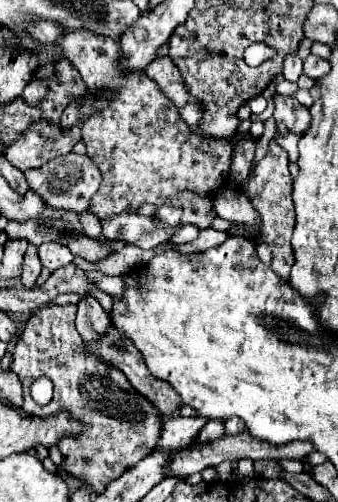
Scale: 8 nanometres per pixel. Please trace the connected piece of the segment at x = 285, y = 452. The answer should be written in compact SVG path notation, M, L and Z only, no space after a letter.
M248 432L238 434L238 436L226 436L222 440L210 442L210 444L196 444L186 452L180 452L174 456L174 460L168 464L166 468L166 476L190 476L194 472L202 472L208 466L218 466L220 462L228 460L228 462L238 462L242 458L252 458L252 460L284 460L284 458L296 458L302 460L302 456L308 456L312 452L312 444L310 442L288 442L288 446L272 446L268 442L260 442L254 440Z

